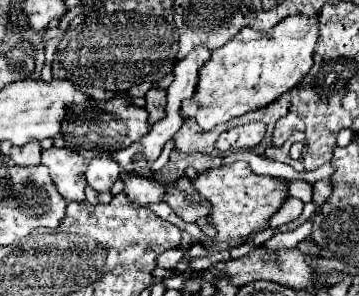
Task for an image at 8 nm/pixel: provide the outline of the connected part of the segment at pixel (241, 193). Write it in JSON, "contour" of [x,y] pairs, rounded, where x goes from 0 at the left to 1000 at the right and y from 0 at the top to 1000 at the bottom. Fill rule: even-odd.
{"contour":[[[649,547],[638,561],[610,561],[610,568],[582,568],[577,581],[549,588],[549,601],[532,608],[532,628],[549,655],[549,676],[521,655],[515,676],[543,696],[549,682],[577,682],[582,689],[582,723],[577,723],[577,764],[599,777],[599,797],[565,791],[560,831],[582,845],[582,858],[643,845],[682,818],[682,804],[710,784],[733,777],[733,757],[783,703],[783,689],[799,676],[799,615],[760,601],[760,595],[716,595],[694,574],[688,554]]]}

